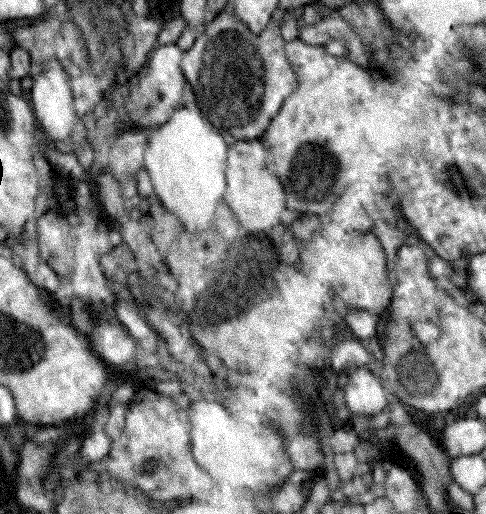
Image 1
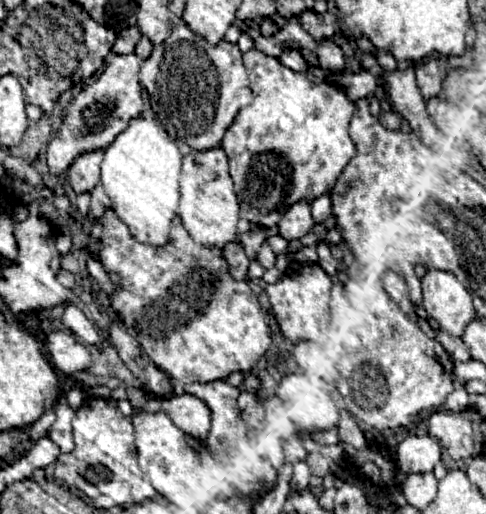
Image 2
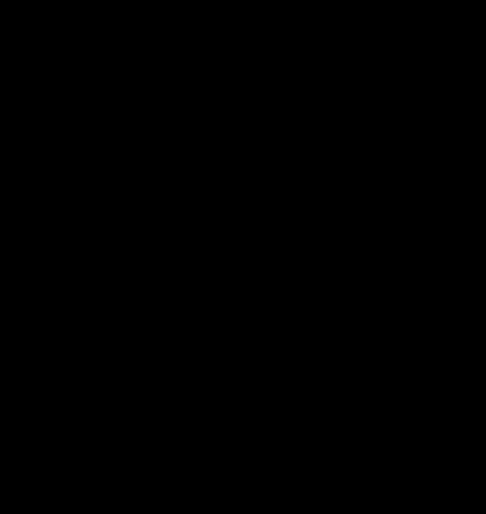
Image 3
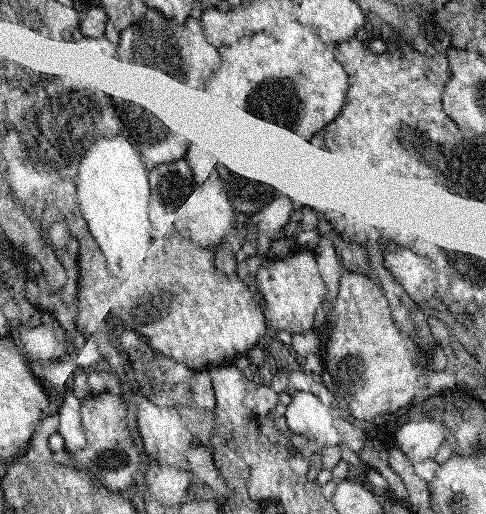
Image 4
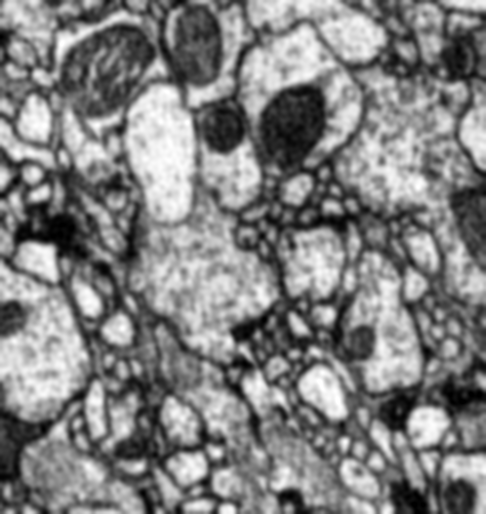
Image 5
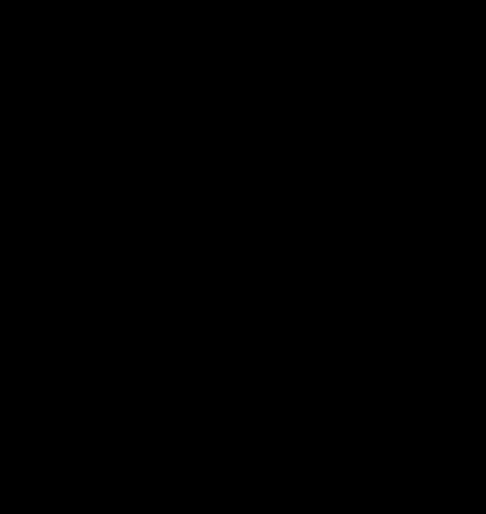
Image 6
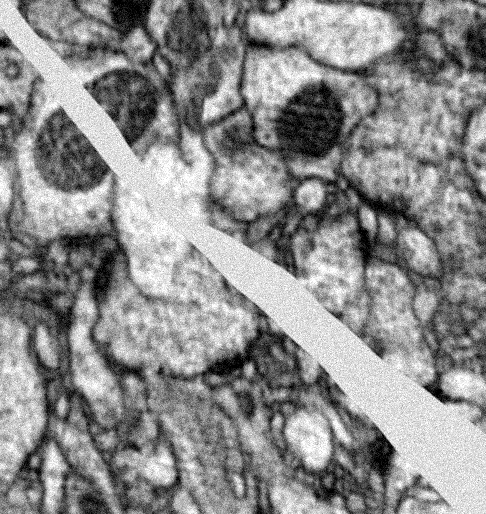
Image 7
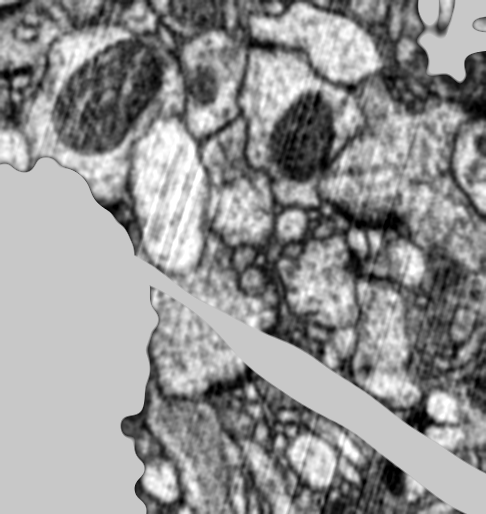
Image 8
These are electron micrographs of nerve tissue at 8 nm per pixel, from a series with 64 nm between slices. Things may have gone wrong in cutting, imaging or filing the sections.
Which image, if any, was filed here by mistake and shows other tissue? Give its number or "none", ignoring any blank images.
none

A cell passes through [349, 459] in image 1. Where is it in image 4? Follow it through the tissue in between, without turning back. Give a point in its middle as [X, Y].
[300, 465]

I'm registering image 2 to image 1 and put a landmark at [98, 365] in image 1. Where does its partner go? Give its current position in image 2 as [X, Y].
[46, 371]

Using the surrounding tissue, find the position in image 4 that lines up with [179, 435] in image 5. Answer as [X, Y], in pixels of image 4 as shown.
[159, 442]

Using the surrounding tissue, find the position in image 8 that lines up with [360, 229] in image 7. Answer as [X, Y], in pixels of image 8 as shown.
[348, 249]

